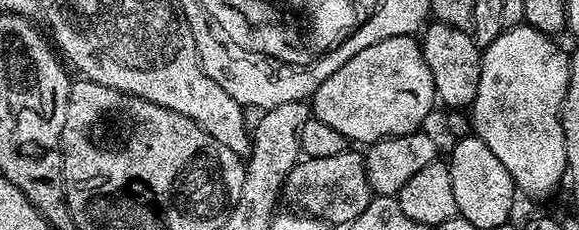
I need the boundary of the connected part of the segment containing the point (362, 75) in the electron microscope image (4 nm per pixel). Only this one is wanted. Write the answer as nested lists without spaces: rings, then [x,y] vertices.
[[[389,36],[370,48],[357,52],[342,68],[337,68],[309,99],[312,115],[341,132],[348,143],[370,144],[399,134],[414,134],[436,105],[435,85],[425,64],[420,39],[415,36]]]

